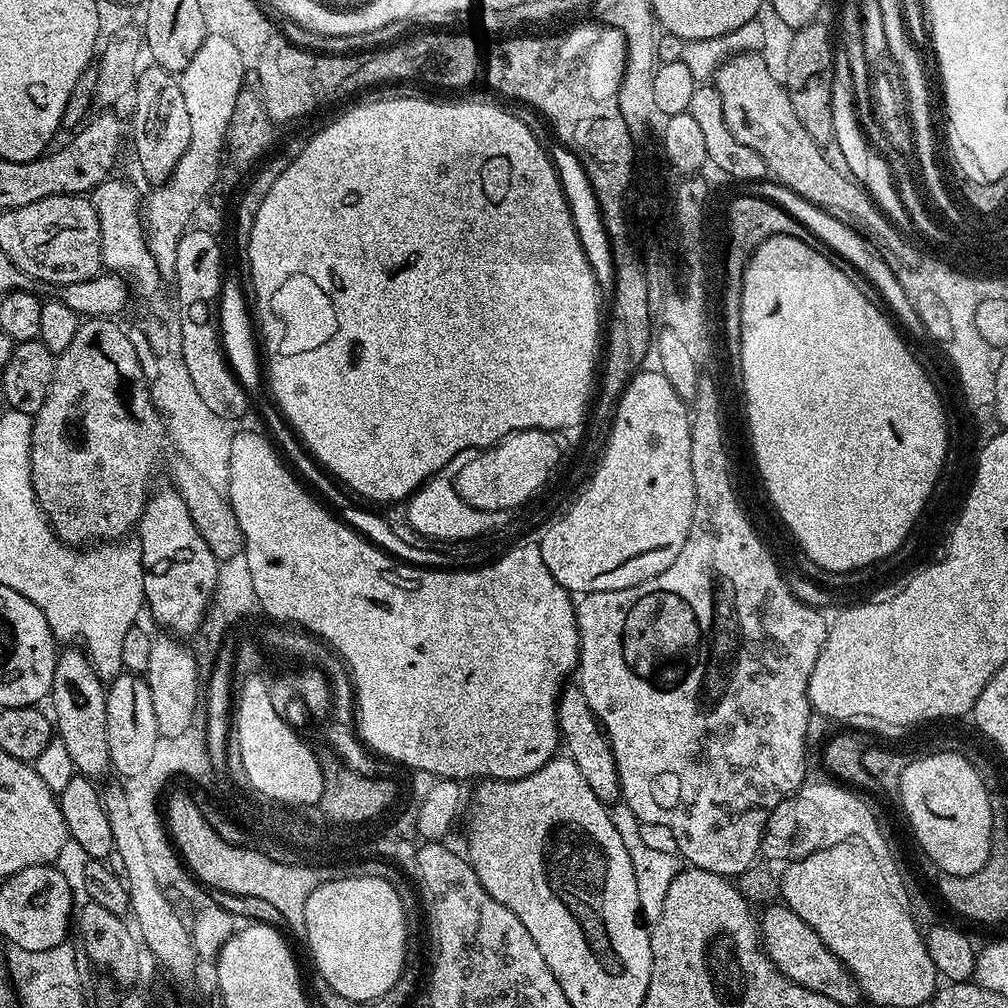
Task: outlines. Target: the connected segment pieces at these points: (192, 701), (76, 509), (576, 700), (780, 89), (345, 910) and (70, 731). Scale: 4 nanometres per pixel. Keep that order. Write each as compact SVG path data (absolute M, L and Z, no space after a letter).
M157 635L150 646L150 666L146 679L150 686L150 702L154 702L154 718L158 718L160 735L173 738L185 733L193 721L194 708L202 704L202 681L191 647L171 635Z
M57 355L50 390L32 423L31 480L36 500L59 539L73 546L118 540L137 527L150 498L150 470L171 447L171 436L156 405L149 398L148 412L136 412L136 388L150 392L145 367L120 368L120 356Z
M568 686L561 691L556 706L556 719L562 737L562 744L566 747L566 755L582 770L582 778L586 778L590 790L606 806L611 806L621 799L620 779L614 762L612 746L599 720L593 716L590 706L586 702L586 694L578 686Z
M740 52L729 58L714 77L714 87L722 98L722 114L726 118L726 126L730 126L730 134L742 142L742 146L750 146L750 150L762 157L765 169L774 168L783 176L783 185L802 195L806 190L814 190L814 182L826 176L826 166L808 140L806 126L798 122L798 114L794 114L794 106L790 106L788 90L783 83L770 74L764 57L759 52Z
M354 877L351 880L341 878L334 882L326 882L319 884L312 893L310 898L306 898L305 932L304 936L308 940L308 948L312 951L312 960L316 963L315 971L330 984L330 986L342 998L350 1001L369 1000L370 998L378 998L378 994L386 994L386 990L390 990L390 986L394 986L394 982L398 982L398 978L406 971L404 964L404 951L408 948L408 924L409 917L405 916L402 910L402 902L400 901L400 893L396 891L396 886L390 882L383 881L382 878L376 877Z
M68 646L57 655L50 693L51 700L50 716L54 721L55 735L66 746L75 771L89 778L97 778L96 776L104 776L110 772L112 759L106 726L108 701L106 684L96 673L96 668L83 647Z

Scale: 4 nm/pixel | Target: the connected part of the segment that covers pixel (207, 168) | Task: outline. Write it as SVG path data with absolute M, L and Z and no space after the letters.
M209 34L205 36L198 54L194 54L190 66L179 73L178 79L186 98L193 133L190 134L189 148L182 154L169 179L153 187L149 196L147 194L146 207L142 212L149 250L161 277L175 277L178 242L193 223L194 215L190 212L192 204L197 204L200 196L204 196L204 188L212 184L212 172L216 172L216 152L220 152L220 140L224 137L224 120L229 120L234 114L235 100L246 84L244 71L244 58L233 42Z

